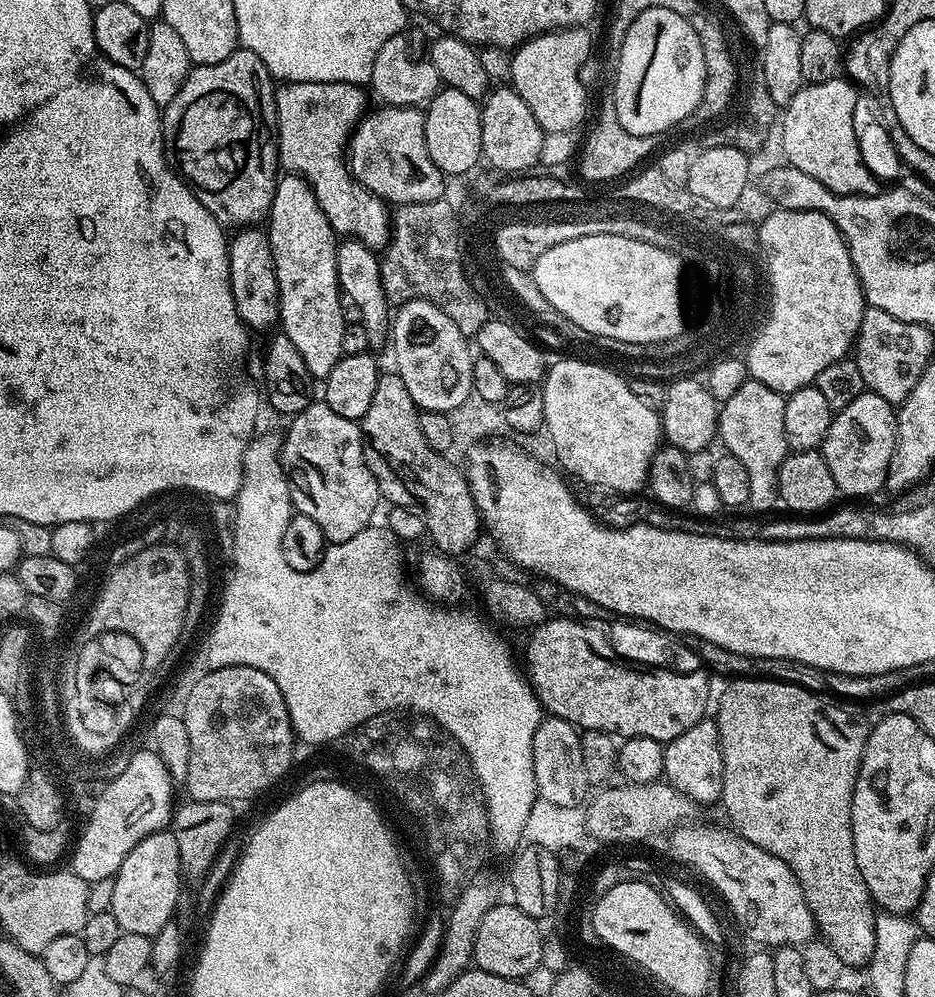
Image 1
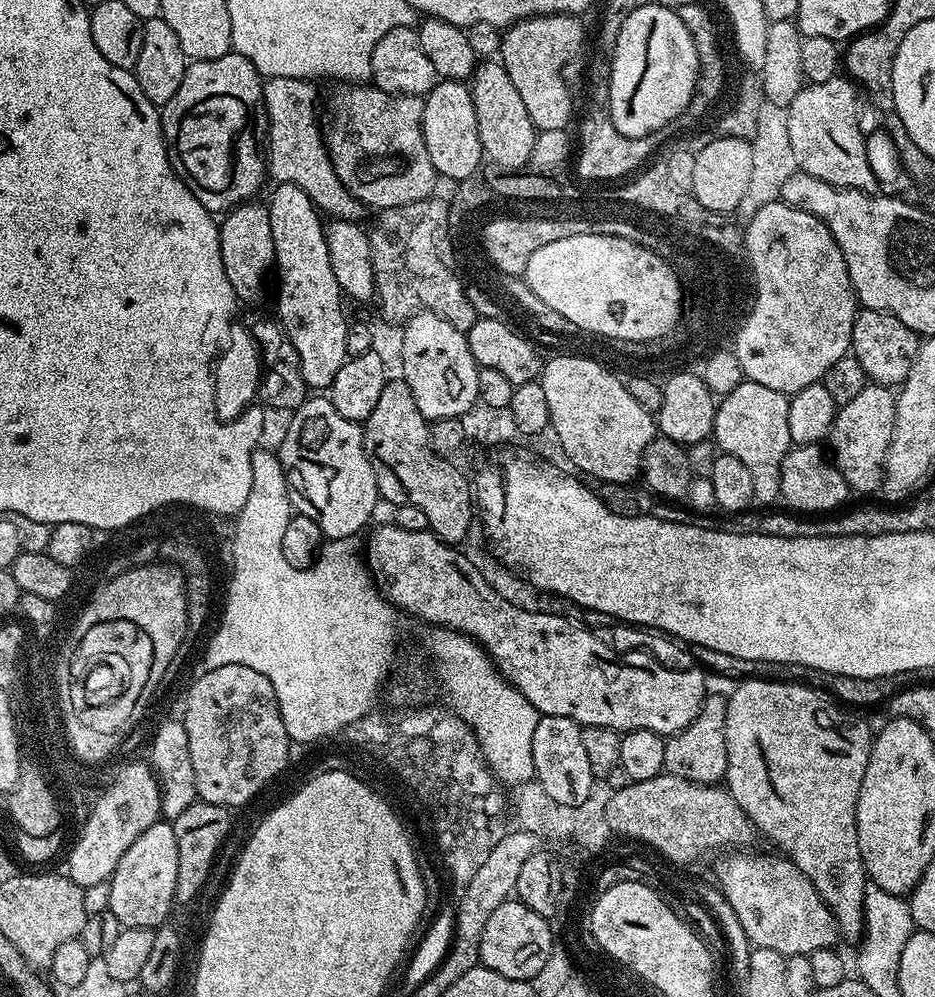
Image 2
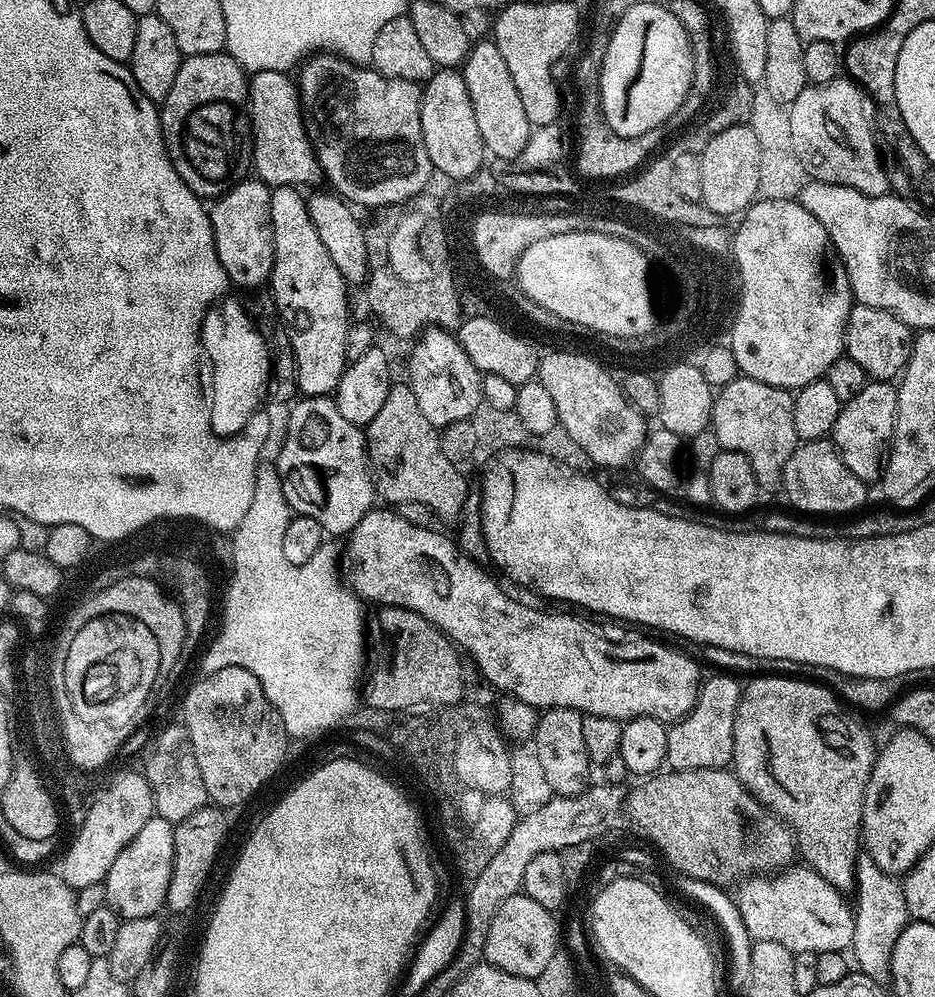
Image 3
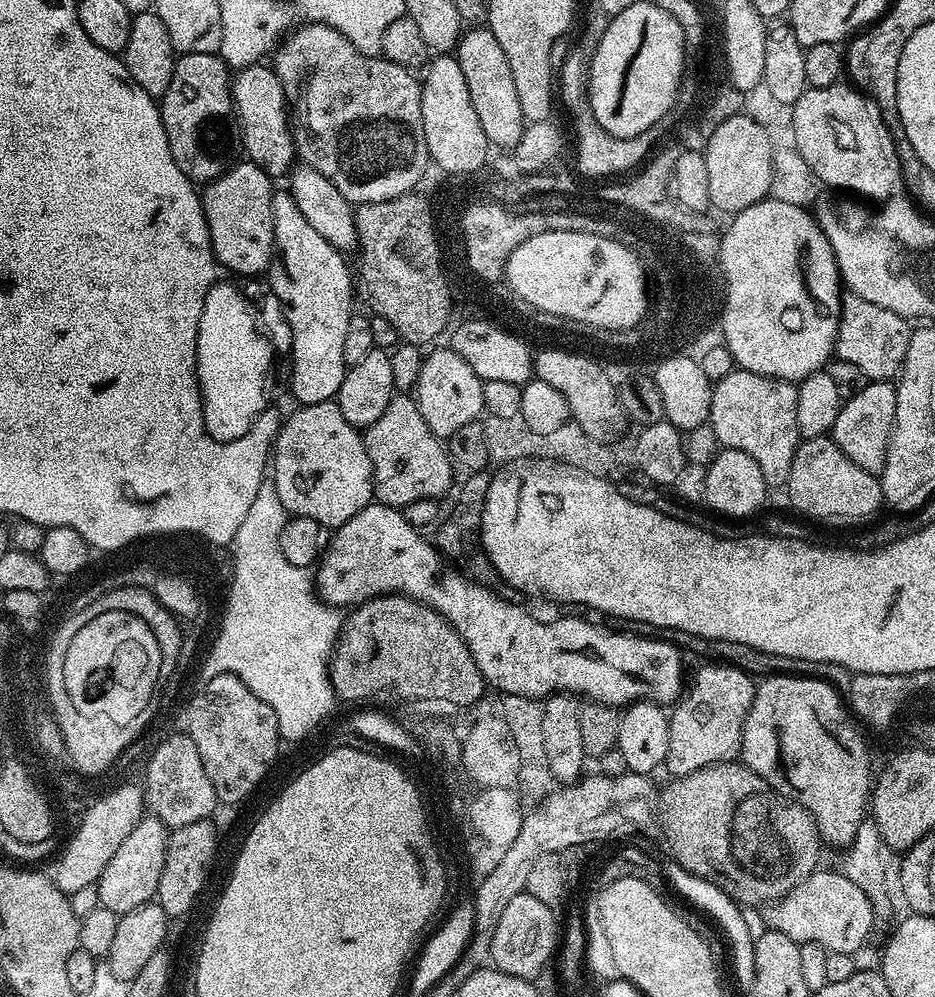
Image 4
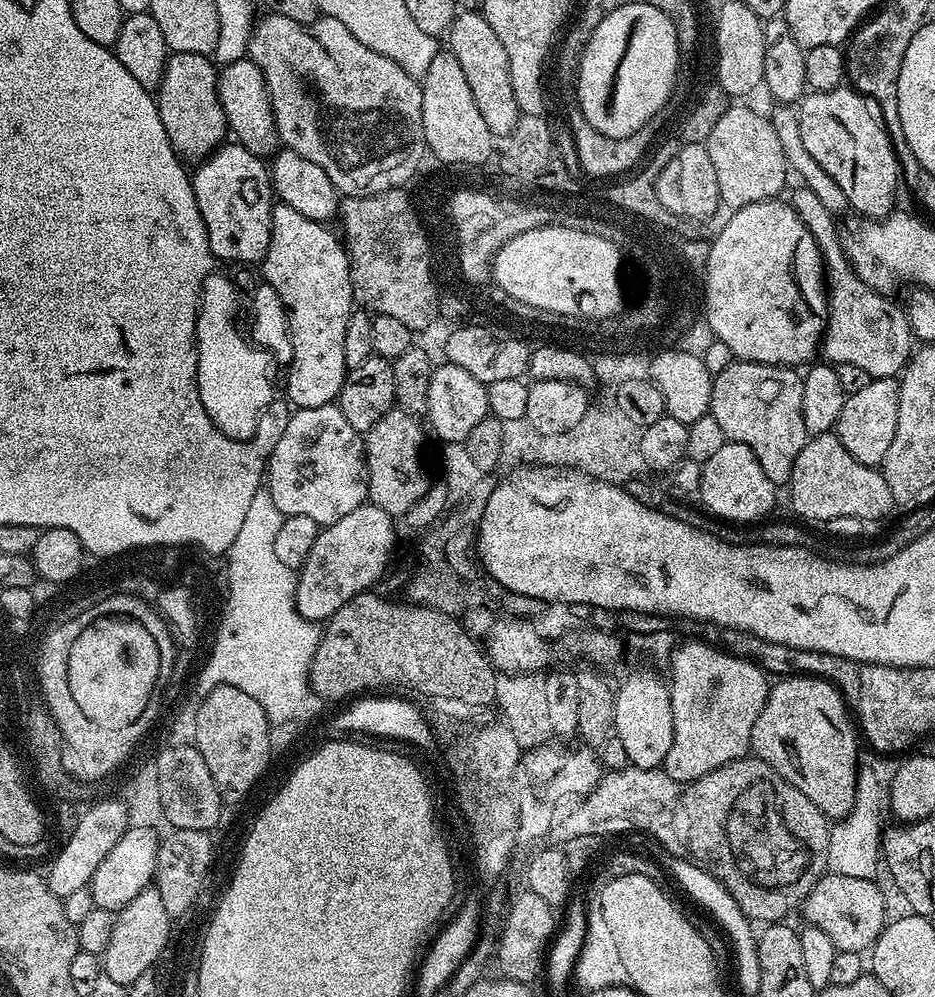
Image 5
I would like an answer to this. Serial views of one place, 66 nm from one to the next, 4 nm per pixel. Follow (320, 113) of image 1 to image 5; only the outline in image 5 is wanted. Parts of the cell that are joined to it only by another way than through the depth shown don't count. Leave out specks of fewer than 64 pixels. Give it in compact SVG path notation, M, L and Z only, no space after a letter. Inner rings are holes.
M245 58L223 65L218 75L220 77L218 94L222 102L222 110L228 119L229 133L234 137L235 143L250 150L250 154L255 156L271 157L277 151L278 137L272 103L268 97L268 87L262 78L262 70L258 70L254 61Z

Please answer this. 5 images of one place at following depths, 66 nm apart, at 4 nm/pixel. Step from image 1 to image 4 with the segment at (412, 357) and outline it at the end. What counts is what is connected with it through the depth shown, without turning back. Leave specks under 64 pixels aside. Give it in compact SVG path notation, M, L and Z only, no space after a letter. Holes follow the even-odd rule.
M450 346L436 348L425 355L418 382L414 385L414 399L426 426L441 438L450 438L471 420L480 420L484 412L482 386L484 381L466 366L466 362Z

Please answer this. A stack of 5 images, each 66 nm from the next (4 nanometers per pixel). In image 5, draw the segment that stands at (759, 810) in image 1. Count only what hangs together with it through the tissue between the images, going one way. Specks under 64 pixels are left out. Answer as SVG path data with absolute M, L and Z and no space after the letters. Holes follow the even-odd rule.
M789 676L777 679L769 687L768 697L752 730L751 751L754 756L790 786L806 794L828 818L844 817L852 809L856 793L856 767L862 748L856 745L858 732L853 721L848 721L848 712L850 716L849 705L833 684L820 680L817 676Z

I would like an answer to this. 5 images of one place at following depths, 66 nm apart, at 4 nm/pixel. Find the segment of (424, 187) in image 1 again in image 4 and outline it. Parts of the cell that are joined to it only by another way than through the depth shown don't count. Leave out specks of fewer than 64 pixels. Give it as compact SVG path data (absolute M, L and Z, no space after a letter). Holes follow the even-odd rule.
M310 22L310 30L306 30L303 26L300 26L297 27L295 31L296 38L294 38L294 42L290 42L290 44L281 43L279 47L275 49L270 64L271 67L276 69L276 76L280 79L284 96L291 102L290 112L292 117L290 123L292 126L292 138L296 141L297 157L314 170L326 174L326 178L330 178L330 182L334 182L334 186L338 186L338 190L342 190L344 197L346 197L353 206L364 203L382 202L383 200L390 200L407 194L407 192L414 188L419 178L422 177L422 172L430 160L428 147L426 146L426 138L422 130L422 102L420 101L421 81L417 79L417 77L415 80L415 78L411 76L413 73L409 71L407 67L387 60L383 55L367 56L366 53L359 52L346 37L338 34L336 28L331 28L319 22Z

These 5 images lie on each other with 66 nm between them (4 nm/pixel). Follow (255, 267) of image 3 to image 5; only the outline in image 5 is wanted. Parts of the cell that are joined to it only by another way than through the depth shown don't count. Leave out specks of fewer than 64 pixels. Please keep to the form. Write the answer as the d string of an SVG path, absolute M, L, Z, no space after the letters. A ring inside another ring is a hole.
M225 142L199 165L197 172L191 173L190 179L194 198L198 202L198 210L202 214L202 222L208 231L208 241L213 257L220 260L237 260L240 264L259 265L263 261L272 237L272 209L274 193L272 177L265 161L259 156L250 154L242 145Z

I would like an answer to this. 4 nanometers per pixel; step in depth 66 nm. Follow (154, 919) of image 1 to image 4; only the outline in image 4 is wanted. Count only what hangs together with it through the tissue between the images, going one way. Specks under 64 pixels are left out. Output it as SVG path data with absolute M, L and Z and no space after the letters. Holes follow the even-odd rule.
M145 814L140 817L138 826L130 830L130 835L118 846L118 851L110 862L106 862L106 870L102 870L95 886L100 899L99 907L114 910L121 917L130 910L138 910L138 906L151 904L156 900L162 866L166 860L167 840L170 829L156 816Z

